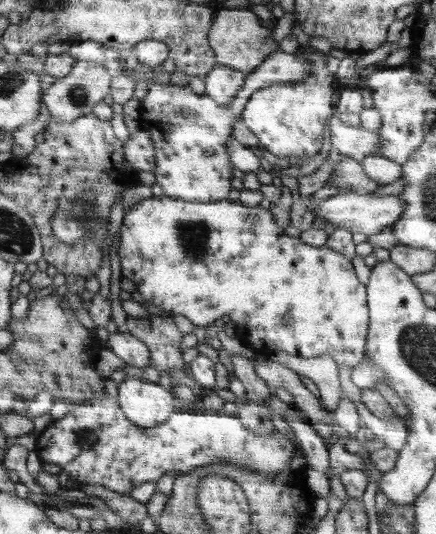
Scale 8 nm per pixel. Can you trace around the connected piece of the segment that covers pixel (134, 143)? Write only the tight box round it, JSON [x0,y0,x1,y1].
[123,128,156,172]

